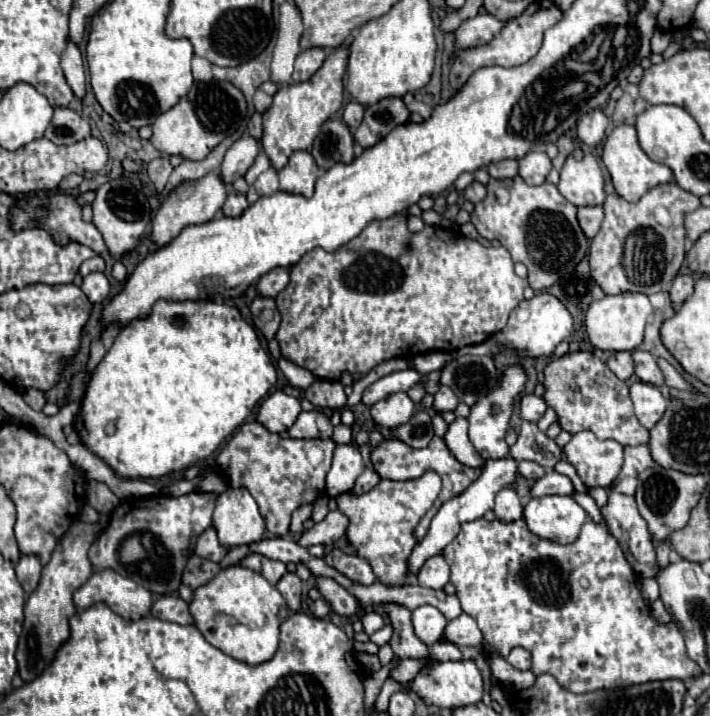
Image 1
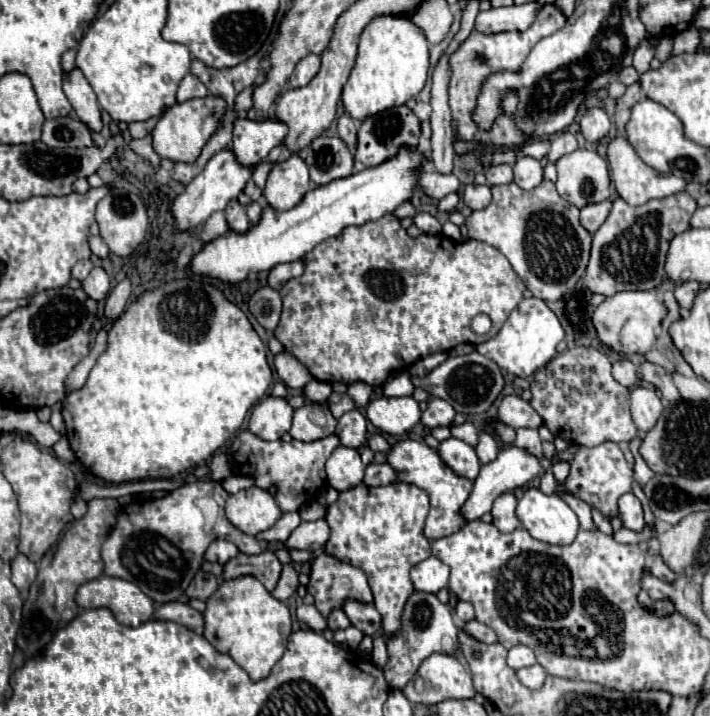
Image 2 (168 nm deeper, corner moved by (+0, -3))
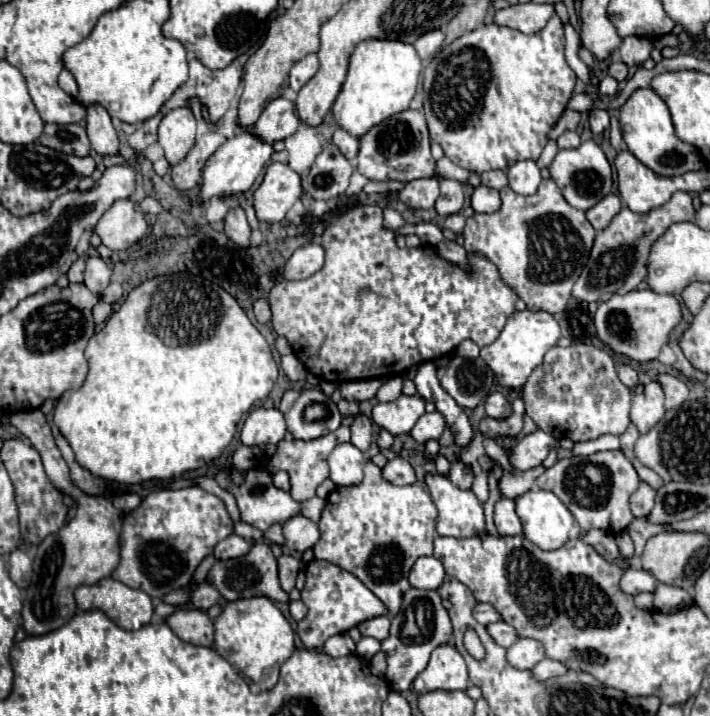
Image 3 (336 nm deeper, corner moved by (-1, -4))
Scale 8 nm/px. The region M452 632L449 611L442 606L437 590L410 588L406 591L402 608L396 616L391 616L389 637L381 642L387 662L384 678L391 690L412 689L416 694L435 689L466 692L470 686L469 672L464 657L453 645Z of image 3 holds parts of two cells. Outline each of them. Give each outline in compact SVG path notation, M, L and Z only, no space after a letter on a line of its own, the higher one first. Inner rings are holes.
M410 588L406 591L402 608L396 616L391 616L389 637L381 642L381 651L385 653L387 662L384 678L391 690L405 692L412 689L414 678L424 671L432 651L440 644L451 642L452 632L449 611L442 606L437 590Z
M451 641L438 645L432 651L428 665L414 678L412 690L416 694L435 689L466 692L469 686L469 672L465 659Z

